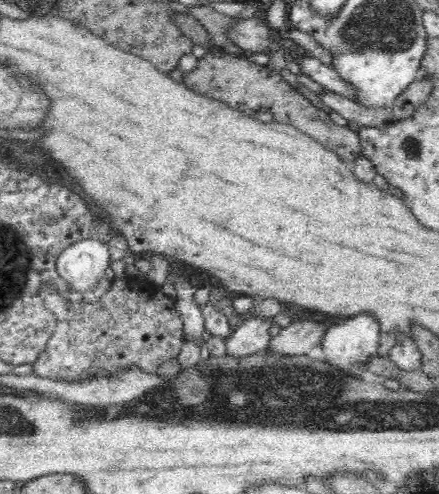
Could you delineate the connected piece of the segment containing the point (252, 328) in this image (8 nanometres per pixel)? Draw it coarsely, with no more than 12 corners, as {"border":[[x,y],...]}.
{"border":[[249,316],[226,340],[227,357],[266,352],[274,317]]}

